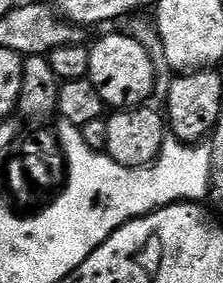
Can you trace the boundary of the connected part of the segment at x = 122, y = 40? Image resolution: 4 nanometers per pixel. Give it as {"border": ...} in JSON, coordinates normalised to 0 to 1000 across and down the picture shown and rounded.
{"border":[[[502,117],[404,170],[404,251],[390,276],[439,307],[471,375],[489,389],[605,385],[641,375],[700,300],[704,219],[664,191],[659,166],[605,127]]]}

